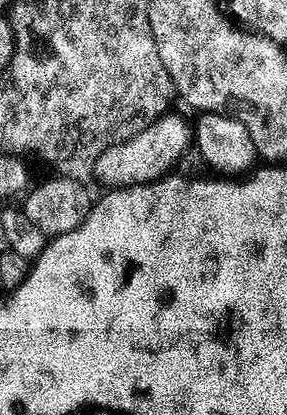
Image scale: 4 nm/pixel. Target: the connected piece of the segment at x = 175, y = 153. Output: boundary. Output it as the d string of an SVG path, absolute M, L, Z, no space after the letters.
M164 115L158 117L145 131L133 135L133 139L125 139L125 143L117 143L109 147L102 157L93 163L95 173L107 183L136 183L144 185L150 181L158 181L166 177L178 166L179 160L187 152L193 141L193 129L183 117Z

